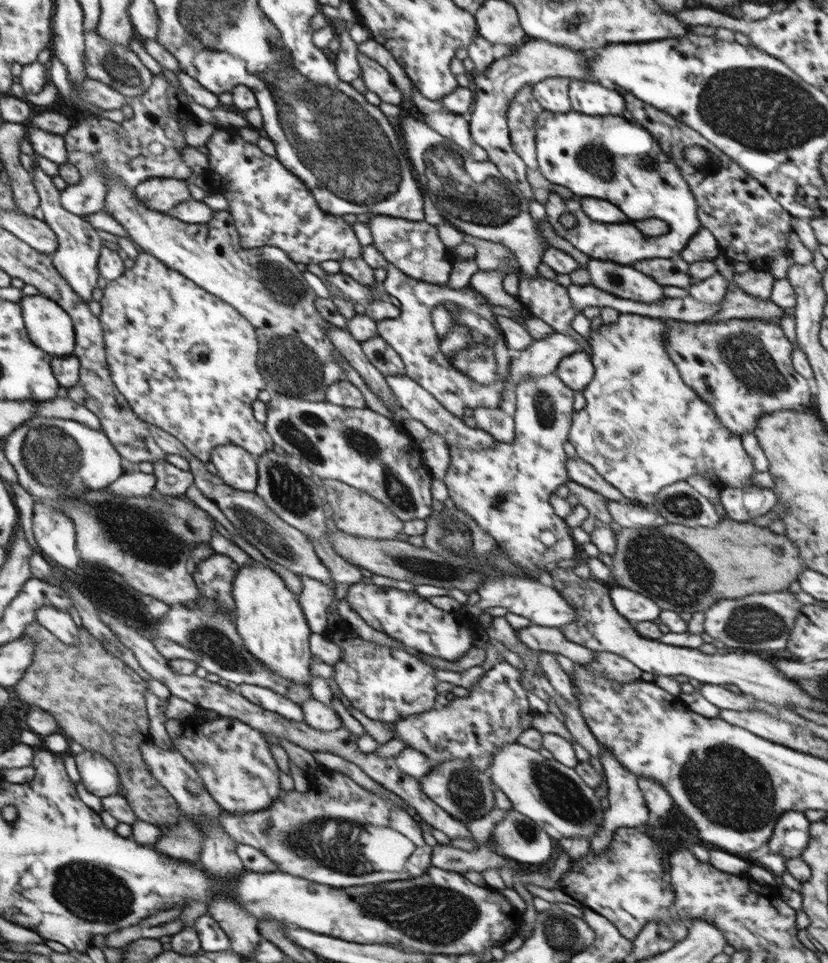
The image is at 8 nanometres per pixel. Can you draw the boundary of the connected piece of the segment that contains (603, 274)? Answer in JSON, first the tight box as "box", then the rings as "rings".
{"box":[587,259,666,303],"rings":[[[590,259],[587,269],[590,273],[590,284],[614,296],[641,303],[656,302],[666,297],[660,284],[630,266]]]}

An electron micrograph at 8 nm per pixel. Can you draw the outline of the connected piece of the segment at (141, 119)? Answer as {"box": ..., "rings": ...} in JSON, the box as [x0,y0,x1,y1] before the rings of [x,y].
{"box":[60,74,196,216],"rings":[[[164,74],[153,76],[152,86],[142,96],[134,96],[129,99],[133,108],[134,116],[126,119],[122,124],[110,119],[93,114],[83,113],[77,121],[63,135],[64,143],[68,152],[67,162],[73,164],[80,173],[80,180],[73,185],[68,185],[60,191],[60,204],[64,210],[85,216],[93,214],[105,208],[105,198],[108,192],[105,180],[118,179],[124,185],[134,188],[141,182],[150,178],[193,178],[190,167],[182,159],[182,151],[188,144],[184,139],[184,129],[187,124],[194,122],[196,116],[189,111],[188,101],[184,95],[171,86]]]}

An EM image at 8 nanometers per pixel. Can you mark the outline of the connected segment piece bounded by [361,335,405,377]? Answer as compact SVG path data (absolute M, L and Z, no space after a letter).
M380 335L361 343L368 360L385 377L405 374L405 364L400 355Z

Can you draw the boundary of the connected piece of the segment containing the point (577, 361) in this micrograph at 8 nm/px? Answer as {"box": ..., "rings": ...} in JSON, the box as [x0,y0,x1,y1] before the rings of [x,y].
{"box":[557,351,595,390],"rings":[[[576,351],[566,355],[557,366],[558,378],[574,390],[584,390],[593,379],[595,366],[590,355],[584,351]]]}

